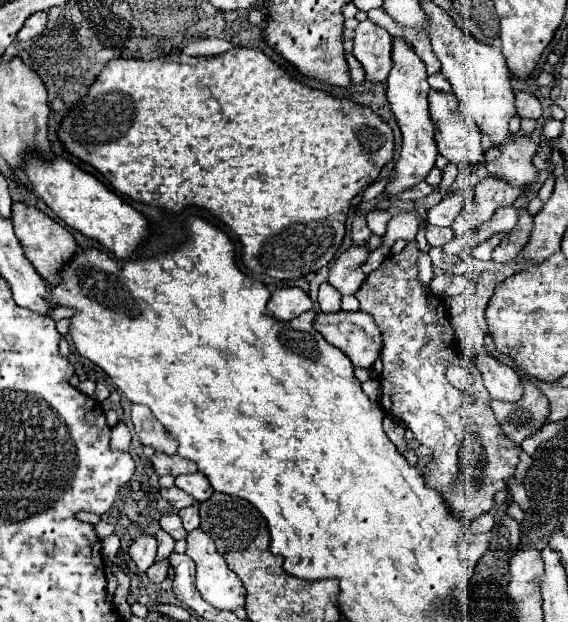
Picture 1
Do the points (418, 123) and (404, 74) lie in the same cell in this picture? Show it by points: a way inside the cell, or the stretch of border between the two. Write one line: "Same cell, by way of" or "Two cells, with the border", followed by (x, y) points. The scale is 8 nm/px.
Same cell, by way of (410, 99)

